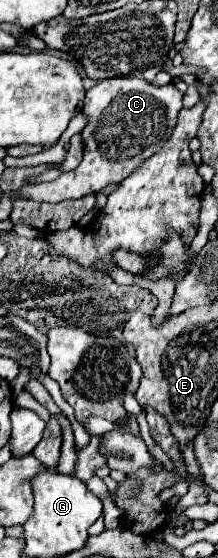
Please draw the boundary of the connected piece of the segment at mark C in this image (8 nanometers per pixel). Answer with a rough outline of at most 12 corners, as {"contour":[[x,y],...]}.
{"contour":[[175,84],[87,90],[81,164],[21,192],[39,202],[119,186],[177,126]]}

